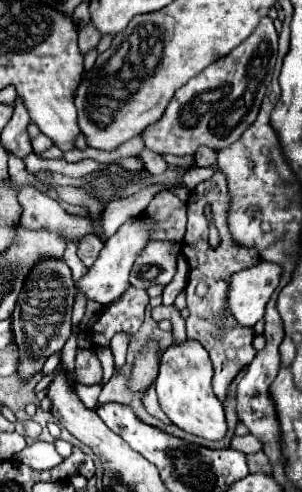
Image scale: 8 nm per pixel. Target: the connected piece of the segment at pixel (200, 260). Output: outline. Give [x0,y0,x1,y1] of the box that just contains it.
[182,171,258,401]

